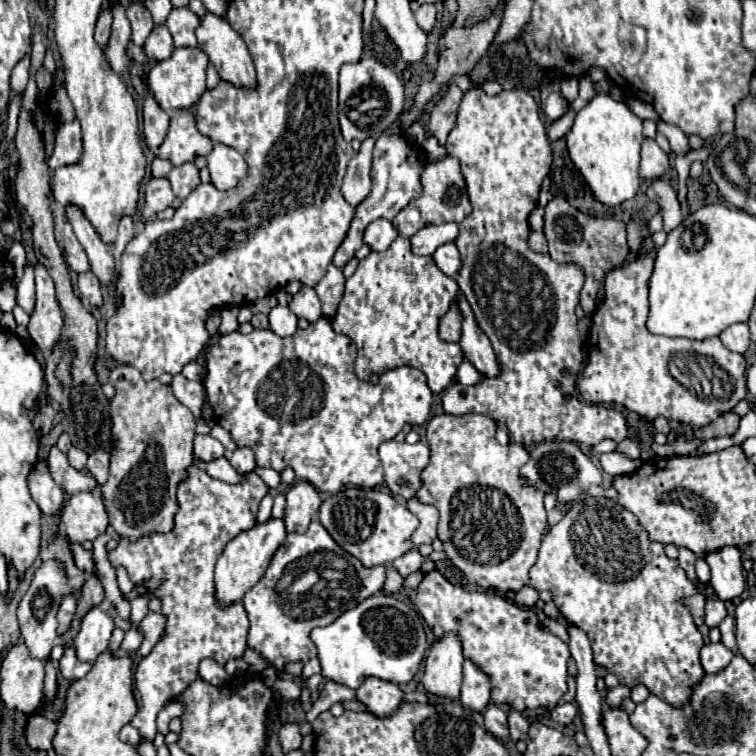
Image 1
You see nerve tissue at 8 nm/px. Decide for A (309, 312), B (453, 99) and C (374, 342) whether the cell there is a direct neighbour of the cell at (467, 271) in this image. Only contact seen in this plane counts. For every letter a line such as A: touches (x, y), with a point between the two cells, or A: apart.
A: apart
B: touches (456, 118)
C: touches (446, 387)

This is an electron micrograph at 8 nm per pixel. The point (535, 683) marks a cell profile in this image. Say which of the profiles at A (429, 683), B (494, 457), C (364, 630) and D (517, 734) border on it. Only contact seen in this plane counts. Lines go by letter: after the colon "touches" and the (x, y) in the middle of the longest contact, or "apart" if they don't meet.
A: touches (458, 640)
B: touches (489, 590)
C: touches (422, 621)
D: touches (515, 709)

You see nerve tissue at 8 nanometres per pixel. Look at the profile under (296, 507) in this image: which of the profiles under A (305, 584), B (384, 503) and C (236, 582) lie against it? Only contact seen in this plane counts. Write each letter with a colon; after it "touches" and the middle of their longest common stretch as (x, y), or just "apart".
A: touches (305, 530)
B: touches (319, 506)
C: touches (284, 525)

